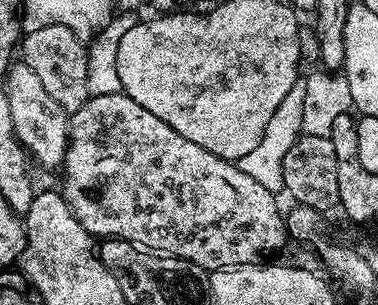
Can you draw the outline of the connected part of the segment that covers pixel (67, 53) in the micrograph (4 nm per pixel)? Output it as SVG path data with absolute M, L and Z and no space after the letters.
M44 26L42 30L33 30L26 33L21 40L21 52L23 48L22 63L37 74L38 80L49 90L53 102L68 112L81 110L81 106L88 97L88 45L69 30L69 26Z

